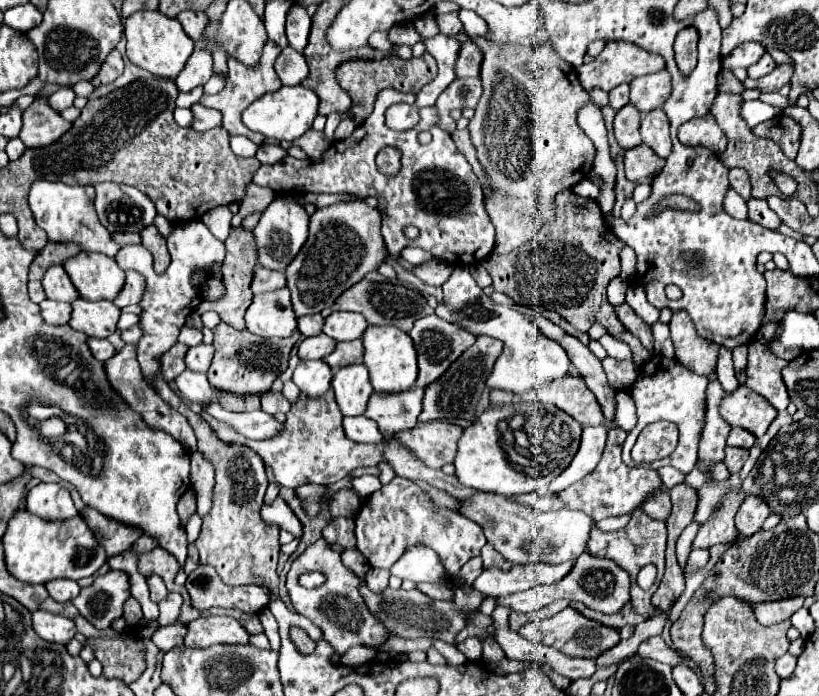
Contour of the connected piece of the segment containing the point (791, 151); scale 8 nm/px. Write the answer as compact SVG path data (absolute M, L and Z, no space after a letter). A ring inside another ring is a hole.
M776 115L774 119L756 125L752 133L776 141L788 159L794 159L798 153L798 123L790 121L786 115Z

